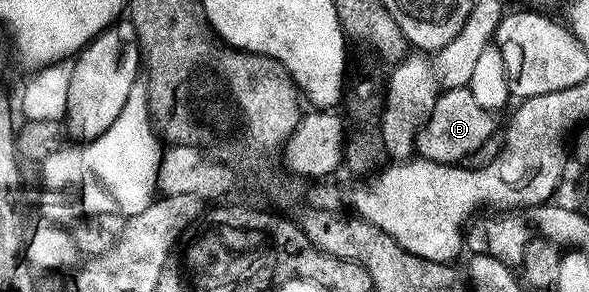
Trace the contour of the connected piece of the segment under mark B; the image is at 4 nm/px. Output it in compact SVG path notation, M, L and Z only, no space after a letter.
M469 89L441 90L433 110L415 135L416 153L418 150L421 153L418 155L427 162L460 163L472 156L488 138L494 137L493 118L492 113L475 104Z

